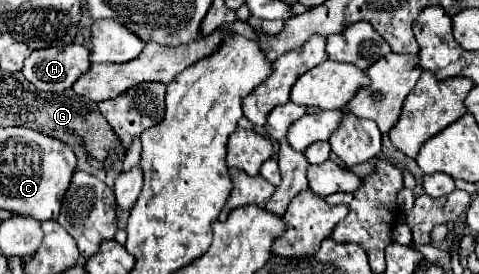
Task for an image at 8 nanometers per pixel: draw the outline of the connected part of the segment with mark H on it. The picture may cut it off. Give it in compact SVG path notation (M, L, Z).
M68 44L64 48L44 48L32 52L22 68L22 74L40 90L62 92L70 88L84 70L88 70L88 48Z

